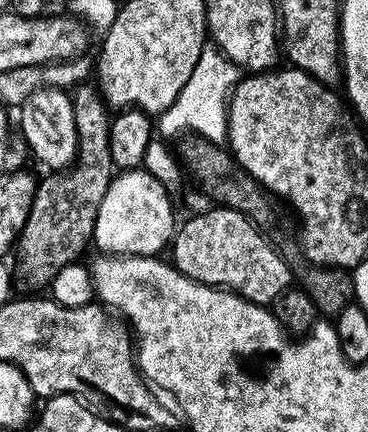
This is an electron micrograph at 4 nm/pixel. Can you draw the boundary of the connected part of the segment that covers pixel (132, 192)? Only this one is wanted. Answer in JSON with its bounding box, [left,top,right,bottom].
[92,169,175,257]

